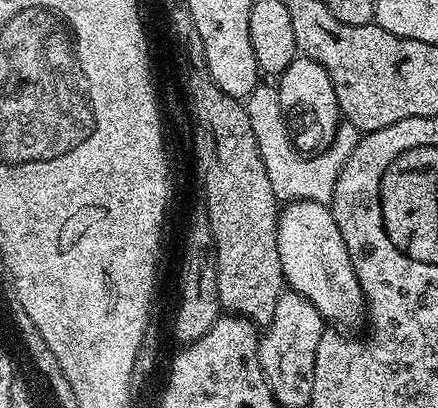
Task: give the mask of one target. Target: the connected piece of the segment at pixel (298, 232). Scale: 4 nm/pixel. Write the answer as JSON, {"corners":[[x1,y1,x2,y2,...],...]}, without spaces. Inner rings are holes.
{"corners":[[287,202,278,211,278,251,285,285,314,305,316,312,338,328,363,325,367,317,362,295,344,236,334,223,334,213,324,202],[335,322,335,323,334,323]]}

